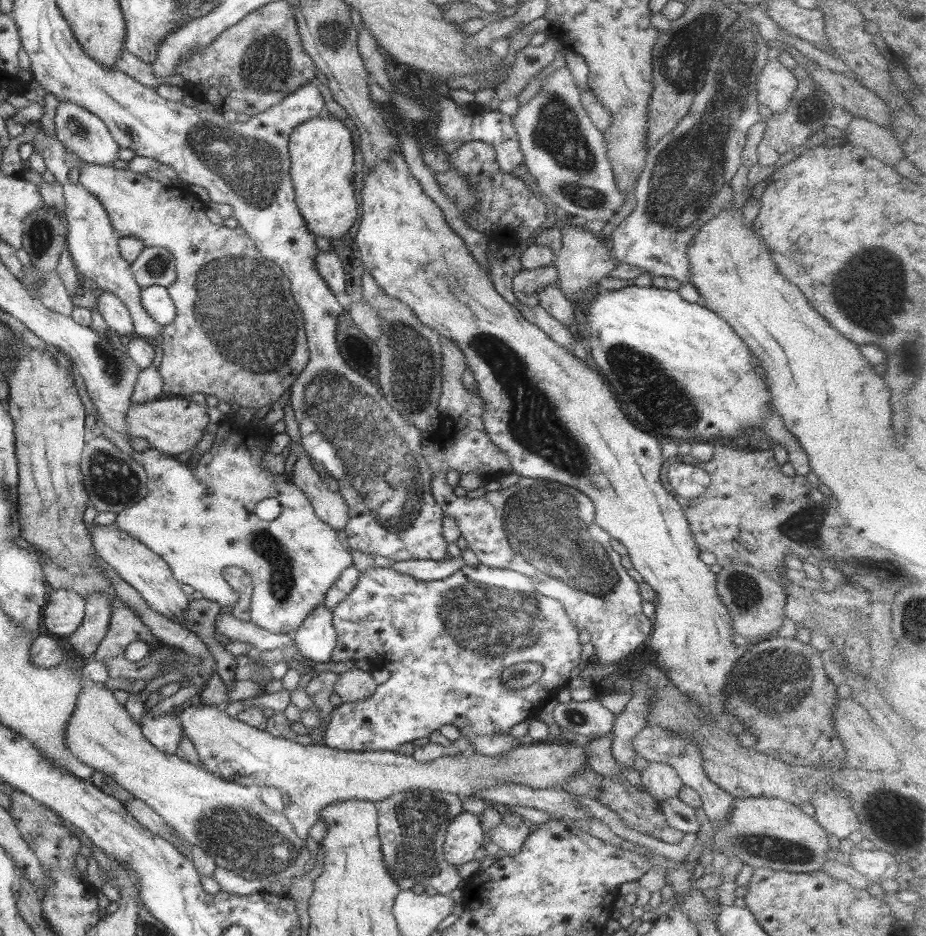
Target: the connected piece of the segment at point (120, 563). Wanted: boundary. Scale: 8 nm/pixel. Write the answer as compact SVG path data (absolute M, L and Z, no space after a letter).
M92 525L91 540L97 556L118 572L122 580L135 588L153 611L180 622L185 627L179 616L187 611L190 601L182 591L181 583L172 576L170 567L160 555L140 544L136 538L132 538L118 527Z

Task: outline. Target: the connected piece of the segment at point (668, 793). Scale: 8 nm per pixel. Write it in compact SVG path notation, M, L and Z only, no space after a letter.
M648 763L641 778L644 791L660 804L677 796L684 786L676 771L664 763Z

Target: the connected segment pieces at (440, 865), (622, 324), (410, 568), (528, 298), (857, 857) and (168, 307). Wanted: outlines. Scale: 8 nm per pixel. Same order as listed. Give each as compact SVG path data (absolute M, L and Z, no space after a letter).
M413 789L400 792L377 804L378 832L386 870L401 891L416 886L432 887L437 894L448 895L462 880L457 868L446 862L443 844L448 825L464 812L463 799L434 790Z
M630 286L622 288L618 291L605 291L600 289L600 293L588 306L583 310L588 320L588 330L590 335L584 340L587 349L590 351L592 360L596 362L600 374L603 375L606 382L613 390L616 398L623 407L625 414L639 429L650 433L652 436L666 436L674 438L673 441L697 443L697 442L713 442L732 440L741 434L744 428L760 427L762 422L767 419L770 410L771 398L769 390L764 386L762 379L754 372L752 363L750 363L750 350L744 341L740 340L740 336L732 331L732 328L720 318L719 314L712 312L700 303L690 304L685 302L676 290L665 290L654 287L639 288L638 286Z
M448 557L439 561L433 560L403 560L396 561L390 568L402 574L413 576L423 581L442 580L454 574L465 565L462 557Z
M552 263L548 267L524 270L513 278L513 294L522 307L535 308L539 306L537 288L556 283L556 266Z
M858 850L850 854L854 868L864 874L870 882L898 886L899 862L895 856L880 850Z
M150 286L142 289L141 302L147 314L162 328L172 324L172 320L176 319L174 301L164 286Z

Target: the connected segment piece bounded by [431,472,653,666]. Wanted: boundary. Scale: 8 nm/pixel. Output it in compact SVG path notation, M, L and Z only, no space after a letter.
M444 472L433 477L431 482L431 493L438 506L444 512L444 516L452 517L458 524L461 536L468 542L468 548L476 554L478 560L486 566L492 568L509 568L510 570L519 572L524 576L528 576L533 580L536 590L544 596L559 600L564 605L565 611L568 613L569 619L573 625L579 628L579 634L582 630L590 632L591 642L596 651L596 657L593 659L596 663L606 666L606 664L617 664L621 659L625 659L631 655L640 645L649 640L653 633L653 622L650 621L642 612L642 597L639 591L639 583L634 581L626 569L620 564L620 555L614 552L610 545L611 536L599 524L595 523L595 506L594 503L584 493L572 488L566 484L560 484L554 480L536 479L533 477L522 477L512 487L502 489L501 491L488 491L482 497L469 499L467 496L459 497L454 494L454 488L445 483Z

